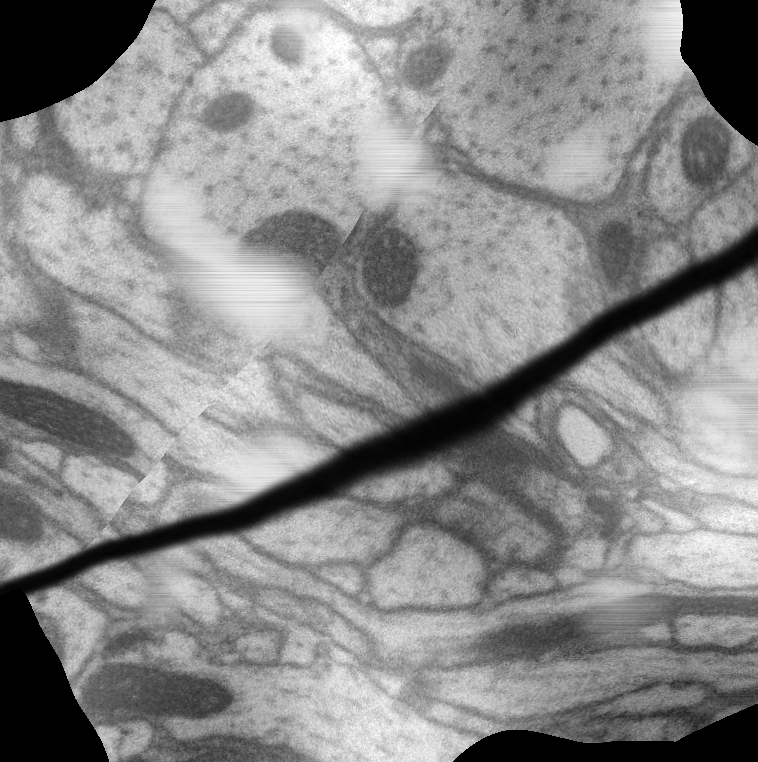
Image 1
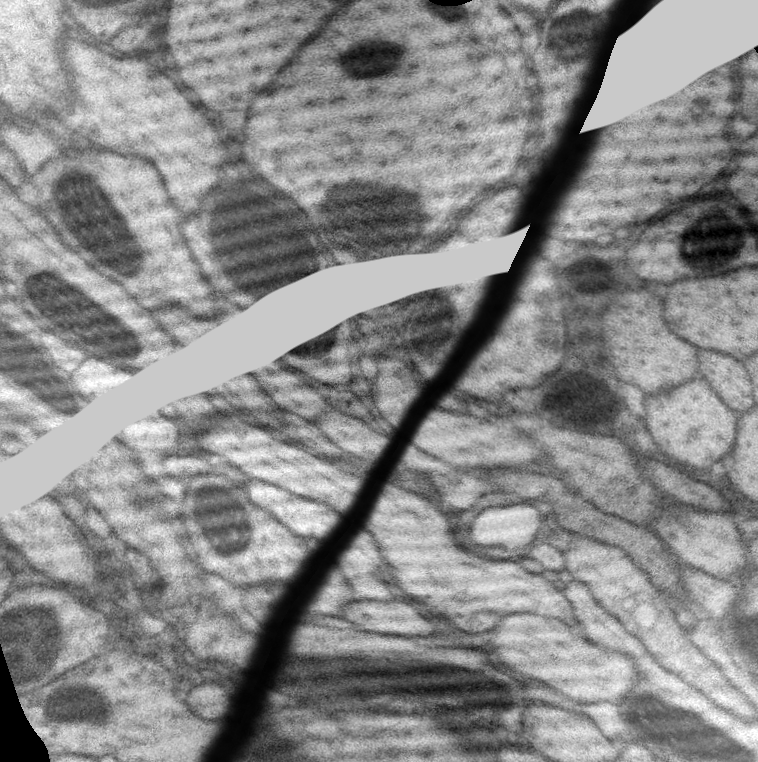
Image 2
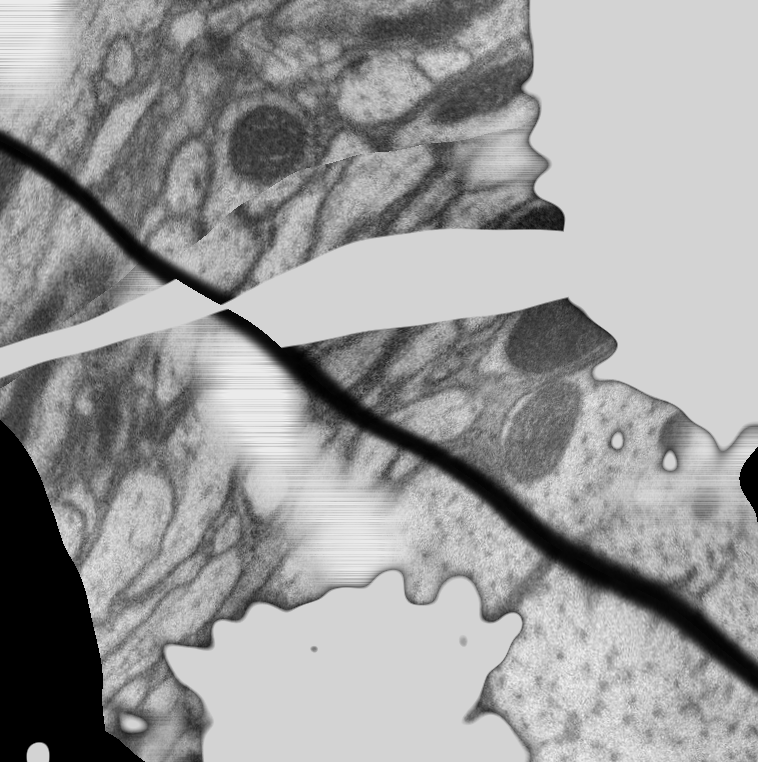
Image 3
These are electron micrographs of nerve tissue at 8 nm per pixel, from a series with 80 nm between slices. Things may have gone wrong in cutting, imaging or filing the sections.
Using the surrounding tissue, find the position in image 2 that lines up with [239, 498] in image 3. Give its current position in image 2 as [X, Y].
[507, 552]

